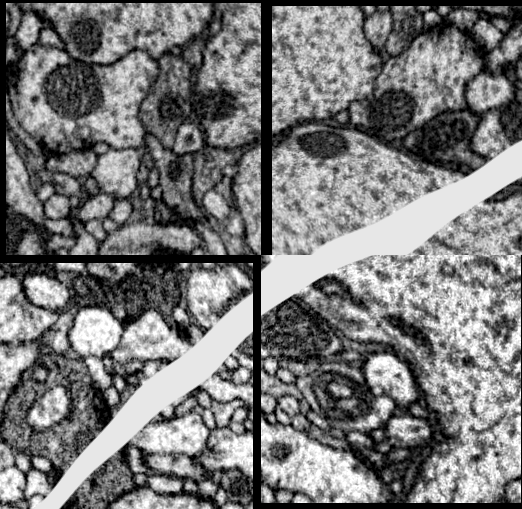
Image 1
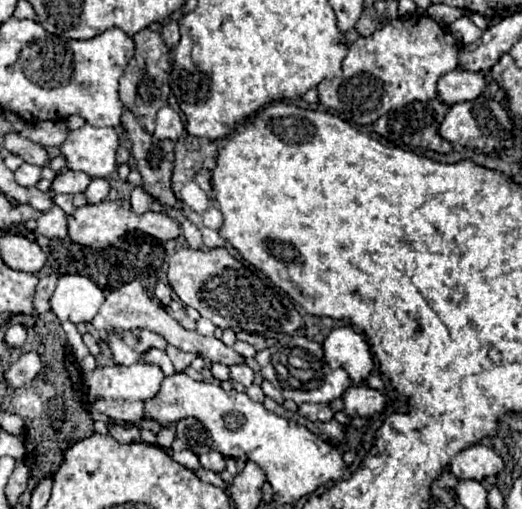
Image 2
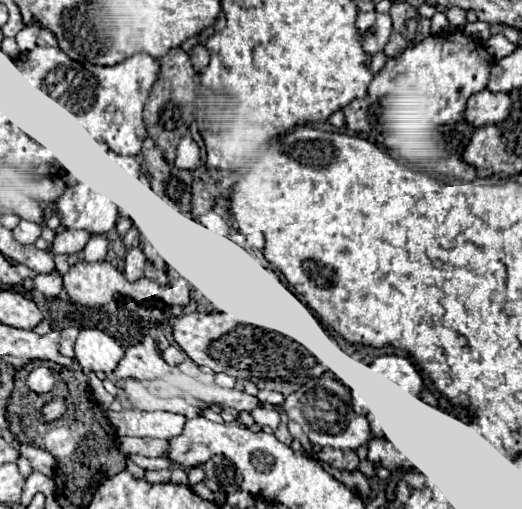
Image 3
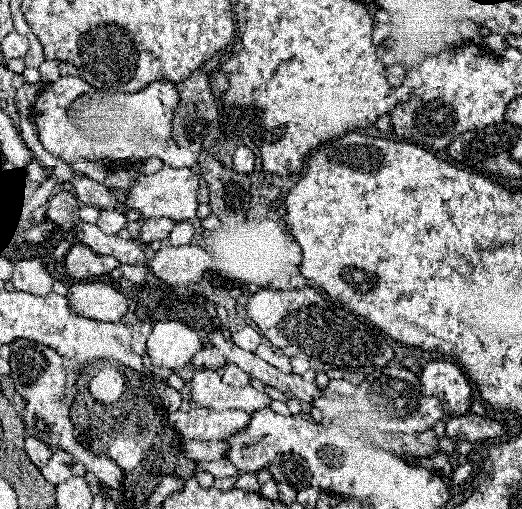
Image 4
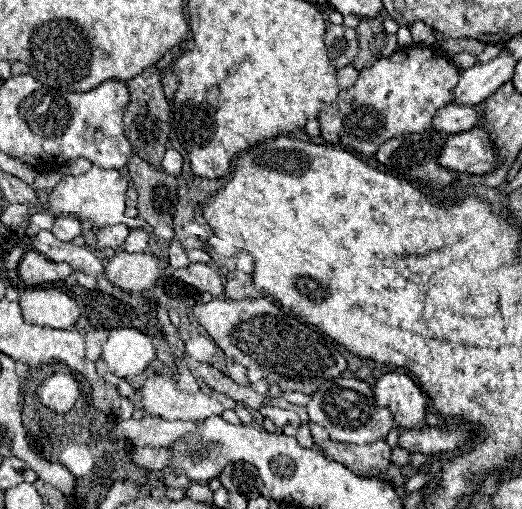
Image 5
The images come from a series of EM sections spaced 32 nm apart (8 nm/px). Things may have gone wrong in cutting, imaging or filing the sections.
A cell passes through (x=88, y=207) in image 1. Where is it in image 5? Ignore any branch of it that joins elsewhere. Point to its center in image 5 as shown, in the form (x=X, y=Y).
(x=114, y=237)

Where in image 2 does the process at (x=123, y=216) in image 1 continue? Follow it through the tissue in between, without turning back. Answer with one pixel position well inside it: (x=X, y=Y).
(x=99, y=190)

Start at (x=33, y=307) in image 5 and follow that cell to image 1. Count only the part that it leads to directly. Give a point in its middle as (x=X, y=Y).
(x=50, y=294)

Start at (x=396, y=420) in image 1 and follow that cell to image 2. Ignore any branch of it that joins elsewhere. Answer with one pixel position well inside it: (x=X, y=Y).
(x=362, y=401)

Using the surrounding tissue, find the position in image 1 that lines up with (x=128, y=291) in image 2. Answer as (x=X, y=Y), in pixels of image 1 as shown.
(x=147, y=320)

